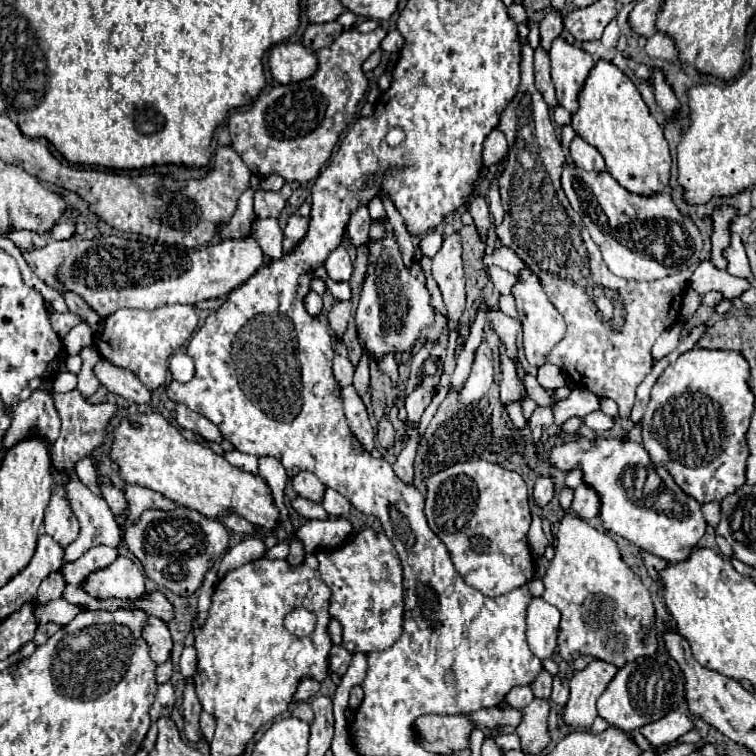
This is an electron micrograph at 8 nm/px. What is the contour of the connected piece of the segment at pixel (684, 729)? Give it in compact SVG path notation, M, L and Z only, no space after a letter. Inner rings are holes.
M679 709L667 713L667 717L659 719L659 721L653 721L649 725L643 725L639 731L653 743L653 745L667 745L675 739L679 739L681 735L689 733L695 729L695 723L685 715L681 713Z

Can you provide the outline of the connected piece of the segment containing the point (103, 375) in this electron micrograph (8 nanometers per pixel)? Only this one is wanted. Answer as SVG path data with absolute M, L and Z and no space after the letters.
M105 359L95 365L95 375L111 393L121 395L137 405L151 405L151 391L127 369L119 369Z

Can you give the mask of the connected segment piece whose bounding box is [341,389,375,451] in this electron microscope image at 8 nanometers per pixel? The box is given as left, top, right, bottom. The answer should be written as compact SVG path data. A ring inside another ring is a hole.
M341 389L344 414L353 435L359 439L365 451L371 451L375 447L375 433L369 425L369 417L365 411L363 401L357 397L355 389Z

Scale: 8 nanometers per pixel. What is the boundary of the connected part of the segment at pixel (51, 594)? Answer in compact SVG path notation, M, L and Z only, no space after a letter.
M57 571L57 573L51 573L49 577L43 579L43 583L39 585L39 601L53 601L53 599L59 599L63 595L63 587L65 587L65 579L63 575Z

